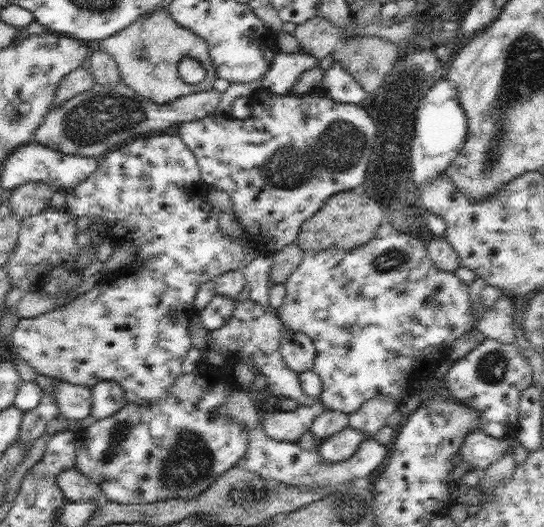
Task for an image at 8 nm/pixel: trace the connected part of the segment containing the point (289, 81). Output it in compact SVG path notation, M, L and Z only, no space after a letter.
M305 51L295 53L278 53L270 70L264 74L262 85L274 94L286 95L291 92L294 84L306 70L318 66L320 59Z

